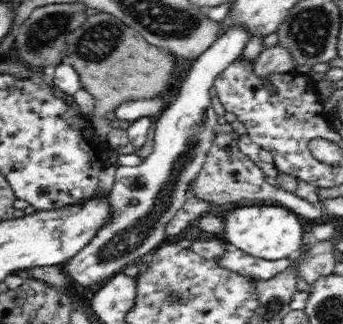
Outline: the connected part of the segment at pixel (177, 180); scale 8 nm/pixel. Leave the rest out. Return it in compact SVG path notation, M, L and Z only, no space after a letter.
M240 26L239 28L231 28L218 36L218 39L197 57L175 100L159 112L160 115L155 126L153 152L136 166L117 166L113 186L107 191L111 205L113 205L113 222L107 224L105 228L101 228L99 234L91 240L91 244L87 244L63 266L72 282L85 288L99 287L112 277L123 273L123 269L128 266L149 258L151 253L163 244L166 238L164 235L165 225L186 203L190 180L193 180L201 170L207 151L210 149L210 140L214 135L213 128L217 126L218 116L211 107L209 88L214 86L217 76L239 58L248 41L246 30Z

